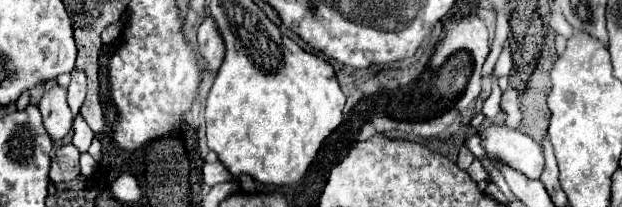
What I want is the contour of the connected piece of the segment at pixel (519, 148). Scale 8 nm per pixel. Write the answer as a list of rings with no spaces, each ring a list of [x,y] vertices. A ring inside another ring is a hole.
[[[491,125],[481,133],[481,137],[483,147],[491,157],[497,157],[513,169],[519,169],[529,179],[539,179],[545,167],[543,147],[531,137],[509,129],[507,125]]]

